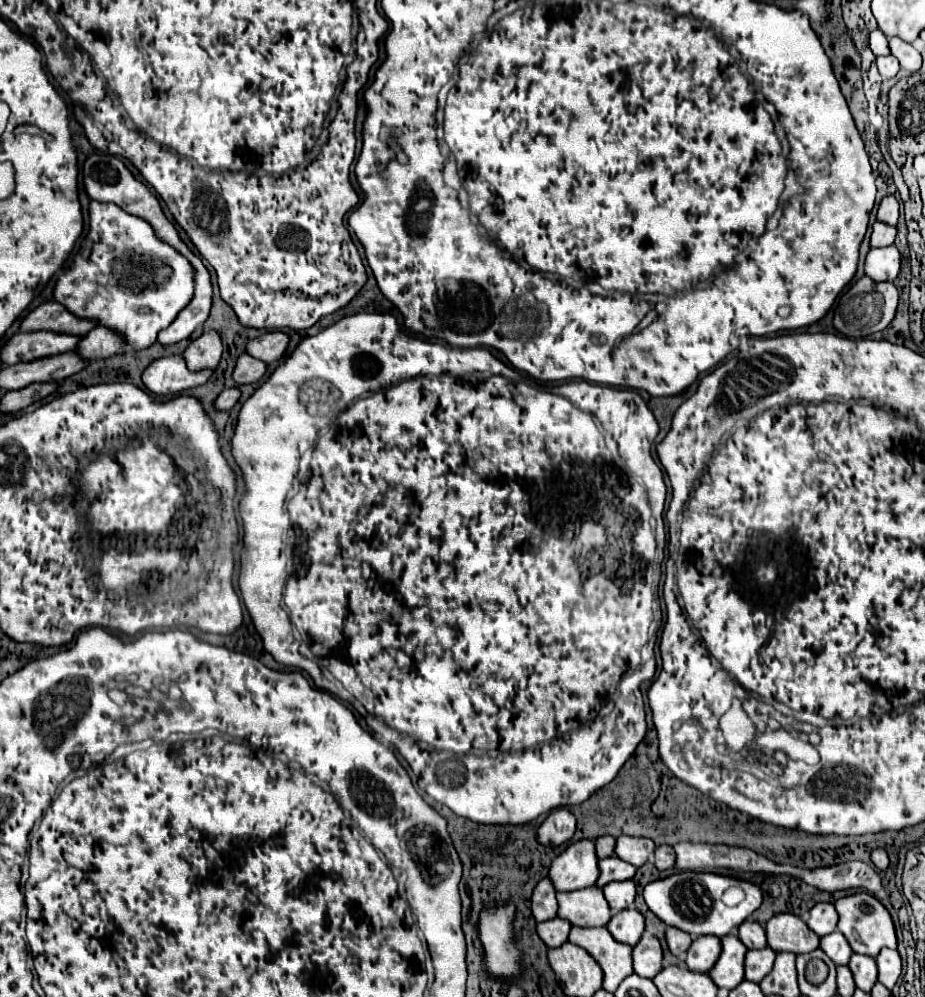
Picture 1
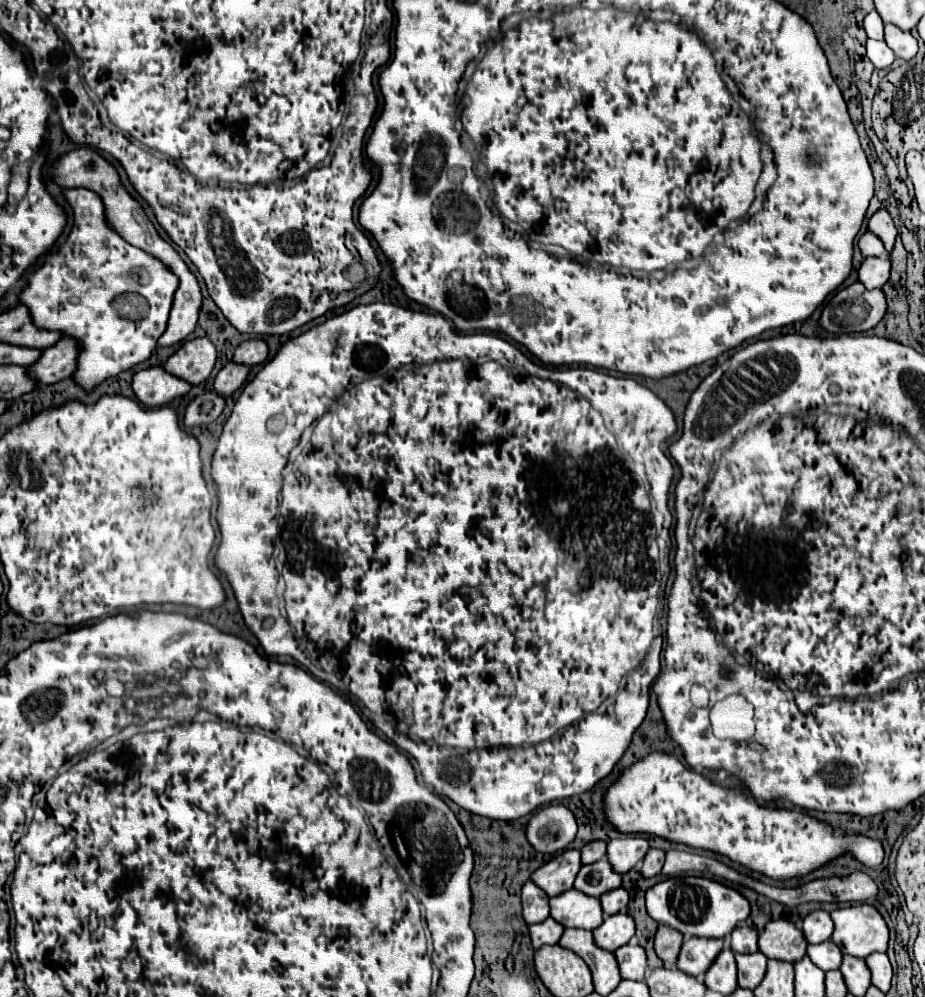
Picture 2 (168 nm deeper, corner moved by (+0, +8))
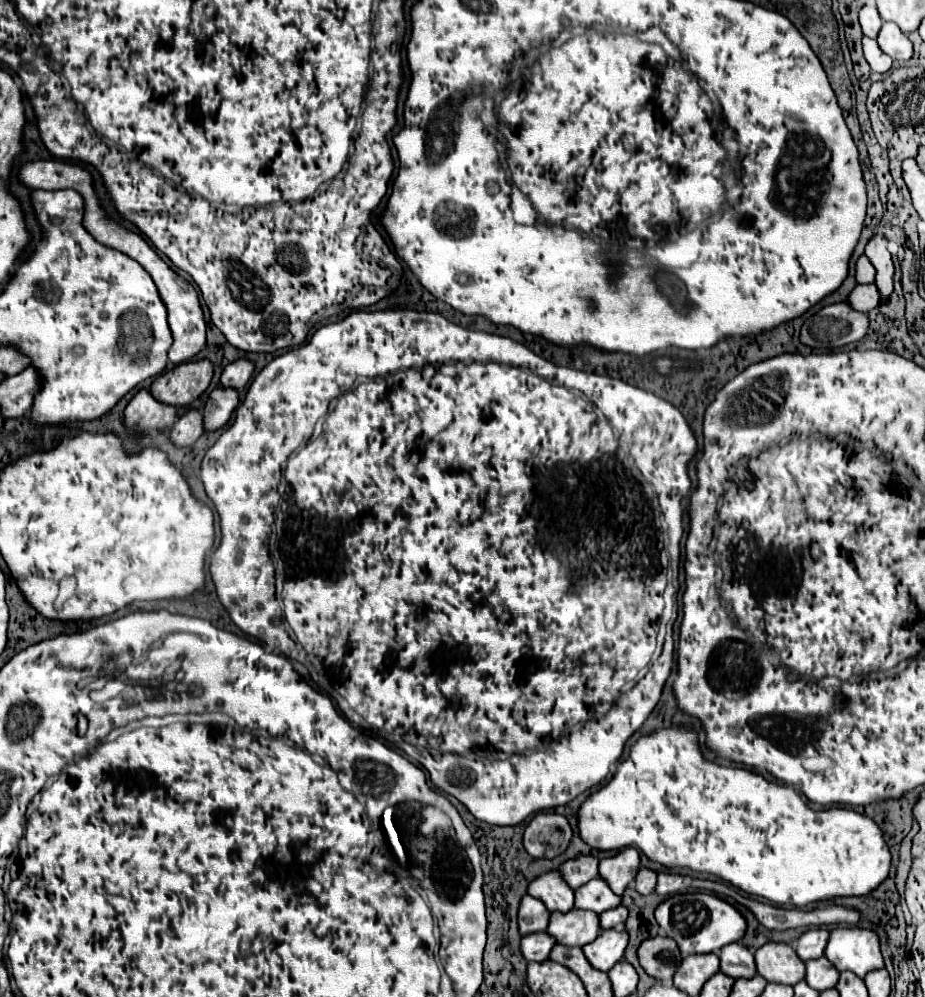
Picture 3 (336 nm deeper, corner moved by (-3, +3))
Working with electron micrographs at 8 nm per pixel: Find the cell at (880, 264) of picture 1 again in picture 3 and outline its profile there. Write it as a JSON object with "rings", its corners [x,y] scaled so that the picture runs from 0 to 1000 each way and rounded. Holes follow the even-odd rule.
{"rings":[[[945,284],[941,286],[925,286],[923,292],[917,298],[919,308],[923,308],[923,312],[932,312],[938,314],[949,306],[949,290]]]}

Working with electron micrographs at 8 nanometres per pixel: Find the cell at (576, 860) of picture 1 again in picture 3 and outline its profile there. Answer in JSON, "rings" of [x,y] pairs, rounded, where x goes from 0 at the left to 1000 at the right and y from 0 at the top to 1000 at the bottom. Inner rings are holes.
{"rings":[[[603,874],[579,880],[571,888],[571,898],[584,902],[595,916],[597,914],[612,916],[621,910],[621,894],[608,884]]]}

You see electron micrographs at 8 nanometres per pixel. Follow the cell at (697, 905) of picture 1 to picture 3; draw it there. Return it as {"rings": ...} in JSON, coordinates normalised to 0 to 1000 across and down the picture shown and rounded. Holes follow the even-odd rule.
{"rings":[[[735,896],[716,904],[709,912],[709,924],[716,934],[729,942],[737,956],[774,956],[778,950],[800,944],[806,936],[804,920],[785,904],[765,896]]]}

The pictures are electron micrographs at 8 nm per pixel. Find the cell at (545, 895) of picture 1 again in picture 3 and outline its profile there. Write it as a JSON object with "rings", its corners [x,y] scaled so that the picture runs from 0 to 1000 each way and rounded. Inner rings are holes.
{"rings":[[[566,898],[564,904],[562,904],[562,912],[560,912],[562,938],[590,934],[592,920],[595,920],[592,912],[582,902],[575,902],[573,898]]]}

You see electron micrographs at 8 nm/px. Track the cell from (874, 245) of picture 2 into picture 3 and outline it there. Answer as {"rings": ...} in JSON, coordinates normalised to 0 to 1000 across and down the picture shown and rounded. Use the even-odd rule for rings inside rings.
{"rings":[[[932,256],[925,264],[925,284],[928,286],[936,286],[936,284],[945,284],[945,268],[943,264]]]}

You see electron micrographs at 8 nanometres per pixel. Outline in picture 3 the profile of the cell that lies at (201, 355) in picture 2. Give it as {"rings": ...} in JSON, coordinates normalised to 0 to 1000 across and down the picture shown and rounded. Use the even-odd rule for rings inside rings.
{"rings":[[[225,360],[203,362],[169,378],[166,384],[162,386],[162,394],[166,396],[169,402],[179,406],[188,408],[205,406],[225,390],[229,374],[231,374],[229,364]]]}

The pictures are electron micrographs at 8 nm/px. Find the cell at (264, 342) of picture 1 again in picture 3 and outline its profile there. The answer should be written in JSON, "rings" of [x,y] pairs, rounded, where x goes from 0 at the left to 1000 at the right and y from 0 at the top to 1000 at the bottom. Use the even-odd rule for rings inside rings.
{"rings":[[[257,360],[253,364],[249,364],[246,368],[242,368],[240,376],[238,376],[238,388],[244,390],[264,390],[264,386],[268,384],[270,376],[275,372],[275,366],[266,360]]]}

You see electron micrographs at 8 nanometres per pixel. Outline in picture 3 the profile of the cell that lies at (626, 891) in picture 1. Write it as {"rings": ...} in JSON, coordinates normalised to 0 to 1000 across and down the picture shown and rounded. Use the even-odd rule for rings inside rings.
{"rings":[[[670,908],[670,910],[664,910],[664,912],[653,914],[653,916],[649,918],[649,930],[651,930],[651,932],[670,932],[670,930],[675,928],[677,920],[679,920],[677,910],[672,910],[672,908]]]}

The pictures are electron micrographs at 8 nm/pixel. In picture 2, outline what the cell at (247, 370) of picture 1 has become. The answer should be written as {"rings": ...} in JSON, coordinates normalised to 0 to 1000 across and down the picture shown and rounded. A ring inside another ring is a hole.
{"rings":[[[245,363],[245,367],[232,379],[232,393],[239,397],[252,395],[269,377],[271,369],[258,363]]]}

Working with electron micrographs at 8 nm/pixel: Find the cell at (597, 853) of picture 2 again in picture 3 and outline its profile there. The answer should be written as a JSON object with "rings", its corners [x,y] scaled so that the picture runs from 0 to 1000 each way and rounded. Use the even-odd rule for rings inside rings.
{"rings":[[[640,858],[634,860],[623,860],[623,862],[614,862],[612,866],[608,866],[603,870],[608,882],[612,882],[612,888],[616,892],[629,890],[631,886],[636,886],[638,882],[646,880],[646,862]]]}

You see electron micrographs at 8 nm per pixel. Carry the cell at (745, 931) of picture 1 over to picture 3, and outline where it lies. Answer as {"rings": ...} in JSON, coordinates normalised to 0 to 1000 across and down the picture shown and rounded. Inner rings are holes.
{"rings":[[[789,946],[776,954],[778,976],[791,982],[813,982],[817,978],[815,958],[800,946]]]}

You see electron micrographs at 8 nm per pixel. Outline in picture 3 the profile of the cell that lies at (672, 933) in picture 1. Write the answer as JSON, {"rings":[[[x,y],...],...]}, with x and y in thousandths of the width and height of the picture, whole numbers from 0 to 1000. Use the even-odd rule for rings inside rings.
{"rings":[[[711,938],[707,942],[698,942],[690,950],[690,964],[698,978],[711,984],[724,984],[737,964],[737,956],[729,942],[720,938]]]}

